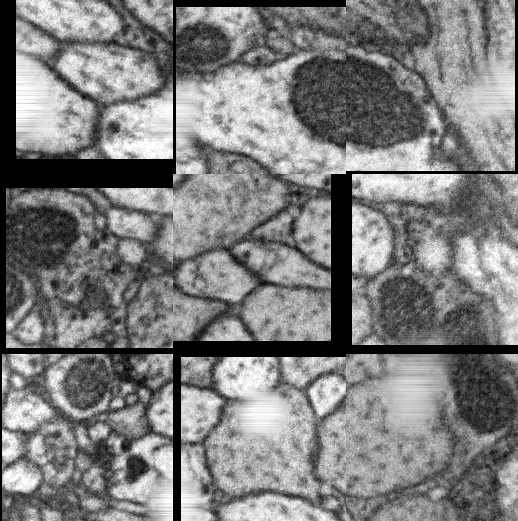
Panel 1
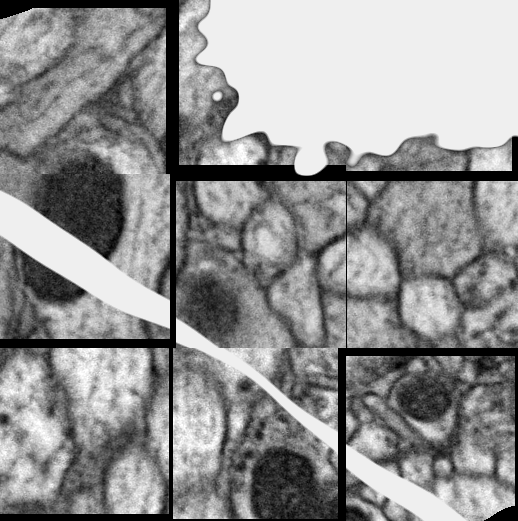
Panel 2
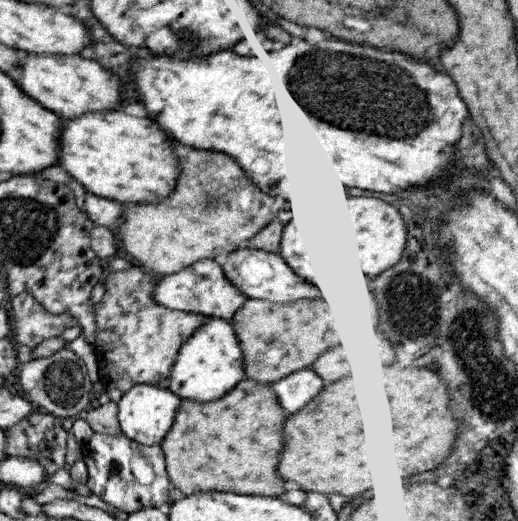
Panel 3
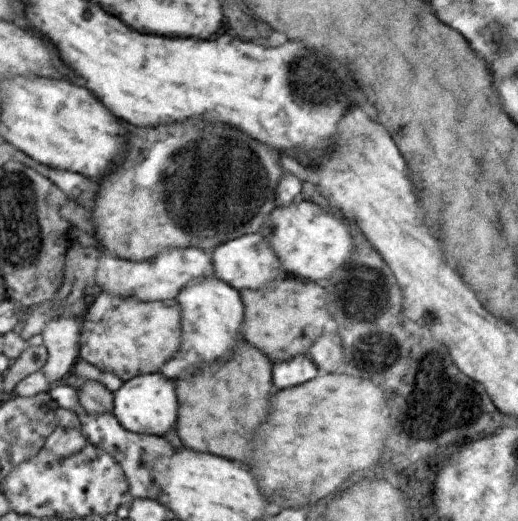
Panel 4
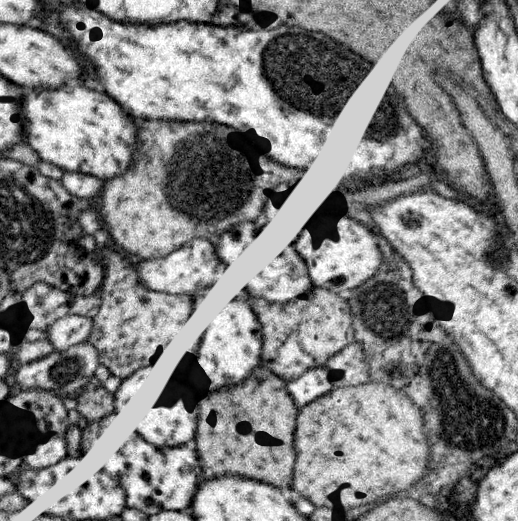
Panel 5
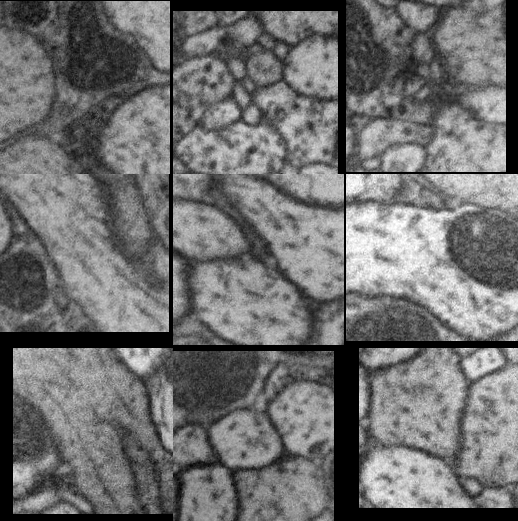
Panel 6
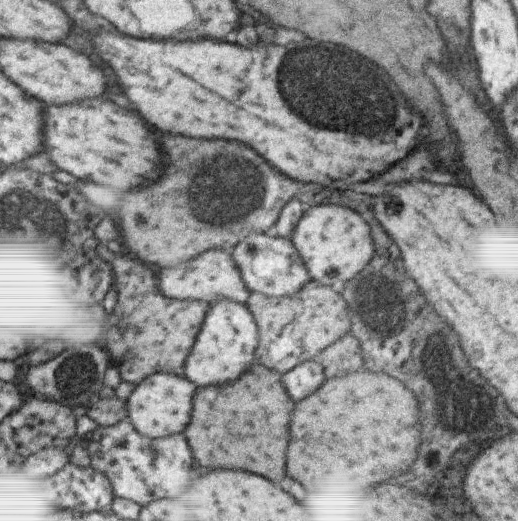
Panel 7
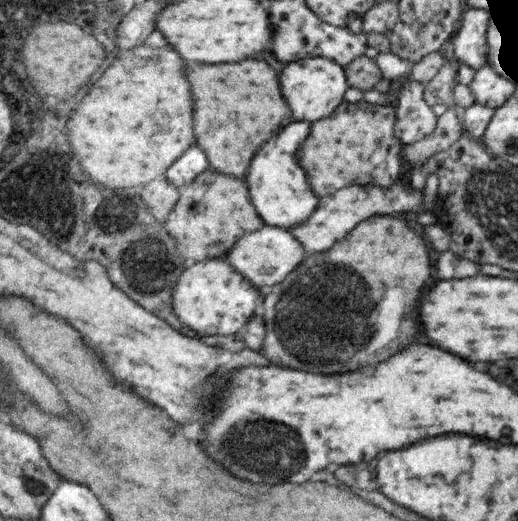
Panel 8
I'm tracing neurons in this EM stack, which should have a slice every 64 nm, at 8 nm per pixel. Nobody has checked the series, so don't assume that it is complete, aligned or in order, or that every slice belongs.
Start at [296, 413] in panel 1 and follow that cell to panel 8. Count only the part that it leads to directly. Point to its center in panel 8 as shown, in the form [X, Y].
[239, 105]

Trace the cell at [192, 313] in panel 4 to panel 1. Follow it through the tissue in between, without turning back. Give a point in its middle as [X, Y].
[247, 370]

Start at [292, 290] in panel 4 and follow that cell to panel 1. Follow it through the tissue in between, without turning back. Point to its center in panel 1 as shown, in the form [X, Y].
[286, 325]

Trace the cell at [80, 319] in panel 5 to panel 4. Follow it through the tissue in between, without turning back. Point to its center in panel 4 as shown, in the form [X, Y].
[60, 334]

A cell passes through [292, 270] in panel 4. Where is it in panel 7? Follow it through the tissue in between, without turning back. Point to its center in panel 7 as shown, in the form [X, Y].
[333, 242]

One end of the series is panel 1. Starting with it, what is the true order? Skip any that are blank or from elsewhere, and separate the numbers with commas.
1, 3, 2, 7, 5, 6, 8, 4

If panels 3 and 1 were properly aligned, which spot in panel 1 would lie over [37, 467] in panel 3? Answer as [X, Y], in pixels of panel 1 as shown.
[42, 472]

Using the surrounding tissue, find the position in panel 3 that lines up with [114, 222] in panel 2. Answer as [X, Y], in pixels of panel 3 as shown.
[329, 116]

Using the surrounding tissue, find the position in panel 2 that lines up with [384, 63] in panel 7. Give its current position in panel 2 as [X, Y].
[39, 176]

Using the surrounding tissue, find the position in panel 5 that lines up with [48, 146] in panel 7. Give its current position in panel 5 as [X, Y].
[40, 139]

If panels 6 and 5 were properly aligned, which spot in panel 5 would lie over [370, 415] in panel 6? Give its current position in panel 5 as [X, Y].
[196, 438]

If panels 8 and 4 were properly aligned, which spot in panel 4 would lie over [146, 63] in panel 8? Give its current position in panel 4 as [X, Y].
[296, 485]

